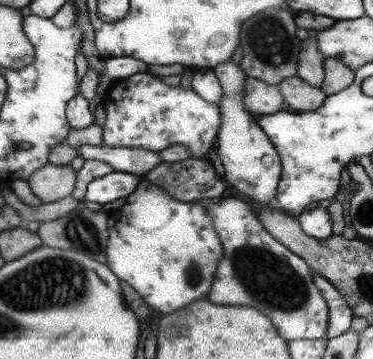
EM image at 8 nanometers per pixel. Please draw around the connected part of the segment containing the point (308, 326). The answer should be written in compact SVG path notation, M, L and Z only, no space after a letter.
M236 195L222 197L217 204L206 206L221 239L223 260L215 274L215 290L211 302L257 306L288 342L326 338L330 324L329 304L315 286L313 270L306 259L284 246L263 226L255 215L254 206Z

